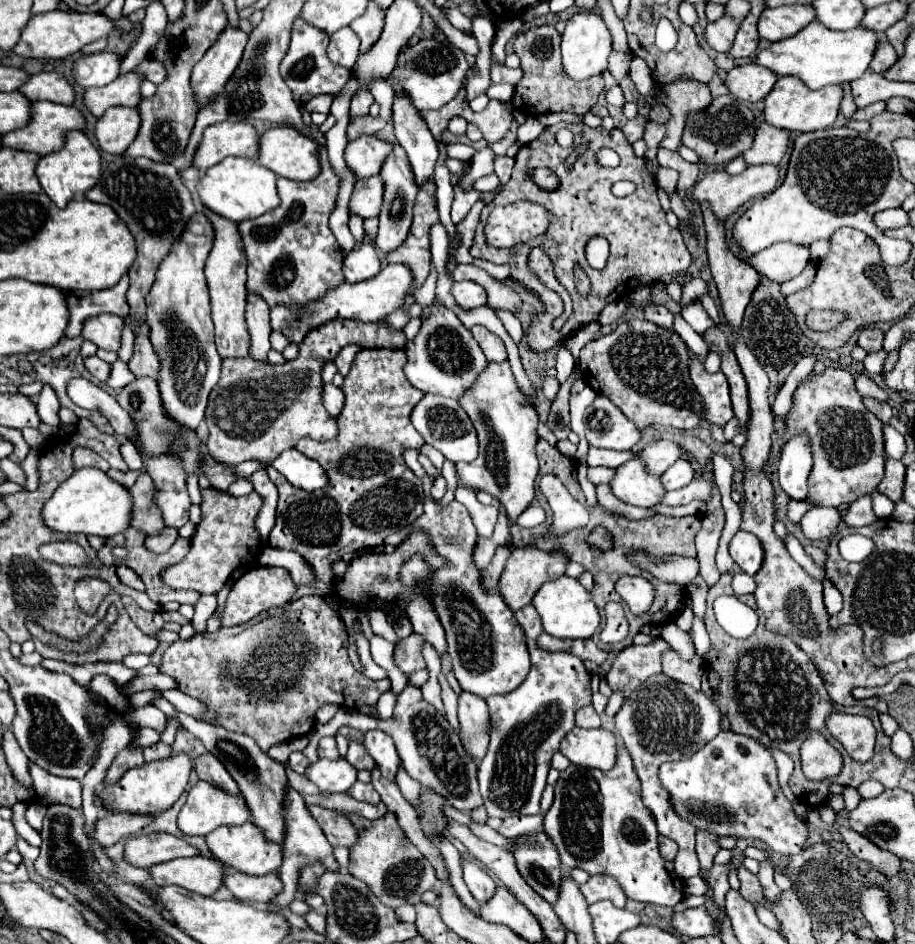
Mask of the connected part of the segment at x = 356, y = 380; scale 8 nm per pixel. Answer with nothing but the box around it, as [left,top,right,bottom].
[268,349,424,585]

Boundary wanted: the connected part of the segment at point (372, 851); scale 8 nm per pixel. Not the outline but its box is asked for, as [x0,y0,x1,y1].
[336,809,436,909]

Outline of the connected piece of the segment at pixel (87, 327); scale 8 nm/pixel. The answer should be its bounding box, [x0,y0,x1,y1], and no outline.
[82,313,122,351]

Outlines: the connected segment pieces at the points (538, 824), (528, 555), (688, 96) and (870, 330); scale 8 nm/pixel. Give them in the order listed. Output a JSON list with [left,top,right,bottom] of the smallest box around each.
[[498,815,542,837],[498,547,566,611],[660,79,712,151],[858,327,884,351]]

